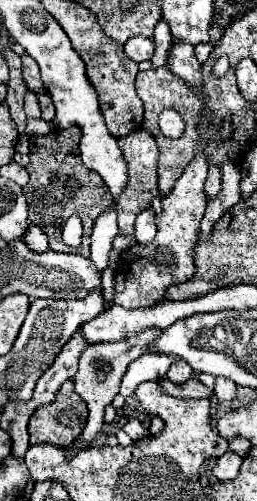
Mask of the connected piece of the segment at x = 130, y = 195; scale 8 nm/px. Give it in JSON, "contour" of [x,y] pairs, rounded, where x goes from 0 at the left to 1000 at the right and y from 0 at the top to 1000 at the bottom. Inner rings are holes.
{"contour":[[[533,259],[533,263],[510,263],[479,275],[463,275],[463,295],[479,303],[479,315],[494,323],[494,339],[502,339],[502,359],[455,399],[455,443],[463,443],[463,463],[471,467],[518,467],[518,443],[525,443],[525,431],[588,411],[588,399],[603,391],[619,391],[611,383],[611,291],[603,291],[603,279],[580,263],[564,259]]]}

